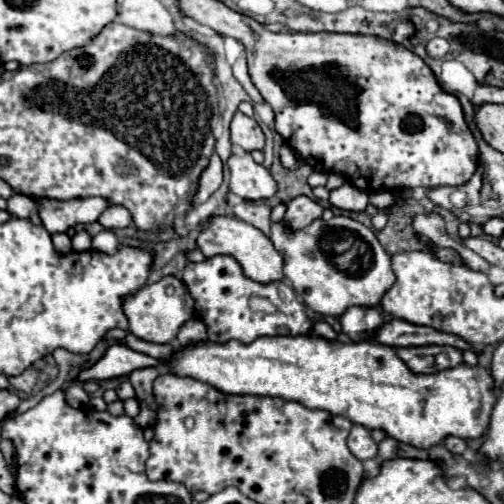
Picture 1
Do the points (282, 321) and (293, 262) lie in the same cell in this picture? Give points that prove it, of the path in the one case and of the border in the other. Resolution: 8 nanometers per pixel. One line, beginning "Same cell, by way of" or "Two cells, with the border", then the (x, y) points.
Two cells, with the border (285, 280), (289, 282), (289, 284), (291, 284), (291, 286), (294, 288), (294, 291), (296, 292), (296, 295), (308, 306), (310, 313), (312, 313)

